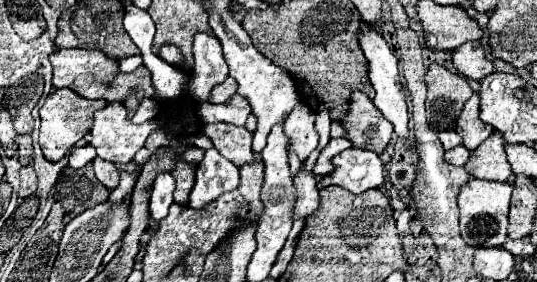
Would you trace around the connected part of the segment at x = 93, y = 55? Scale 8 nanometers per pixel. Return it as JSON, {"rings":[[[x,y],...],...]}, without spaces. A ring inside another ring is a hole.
{"rings":[[[57,50],[49,56],[51,64],[53,64],[53,88],[69,88],[85,98],[105,98],[105,100],[115,100],[115,102],[123,102],[125,94],[129,92],[129,88],[137,90],[137,98],[149,98],[153,94],[151,88],[151,76],[149,70],[145,66],[141,66],[139,70],[131,72],[131,74],[121,74],[117,70],[117,62],[109,60],[101,50]]]}

